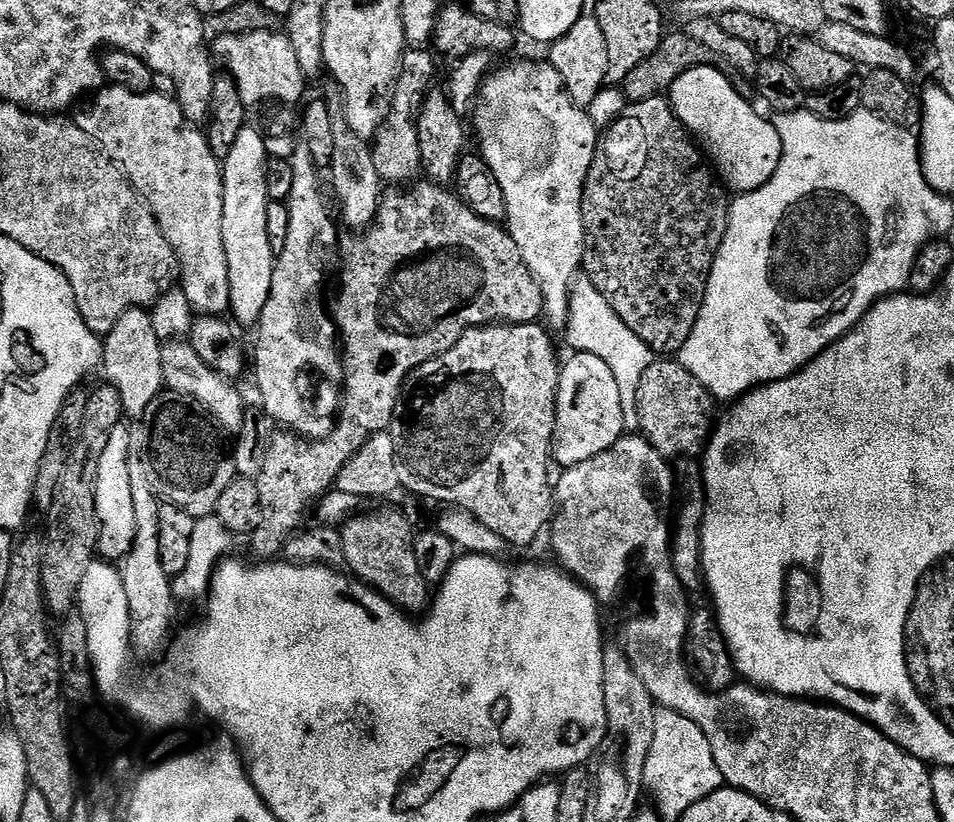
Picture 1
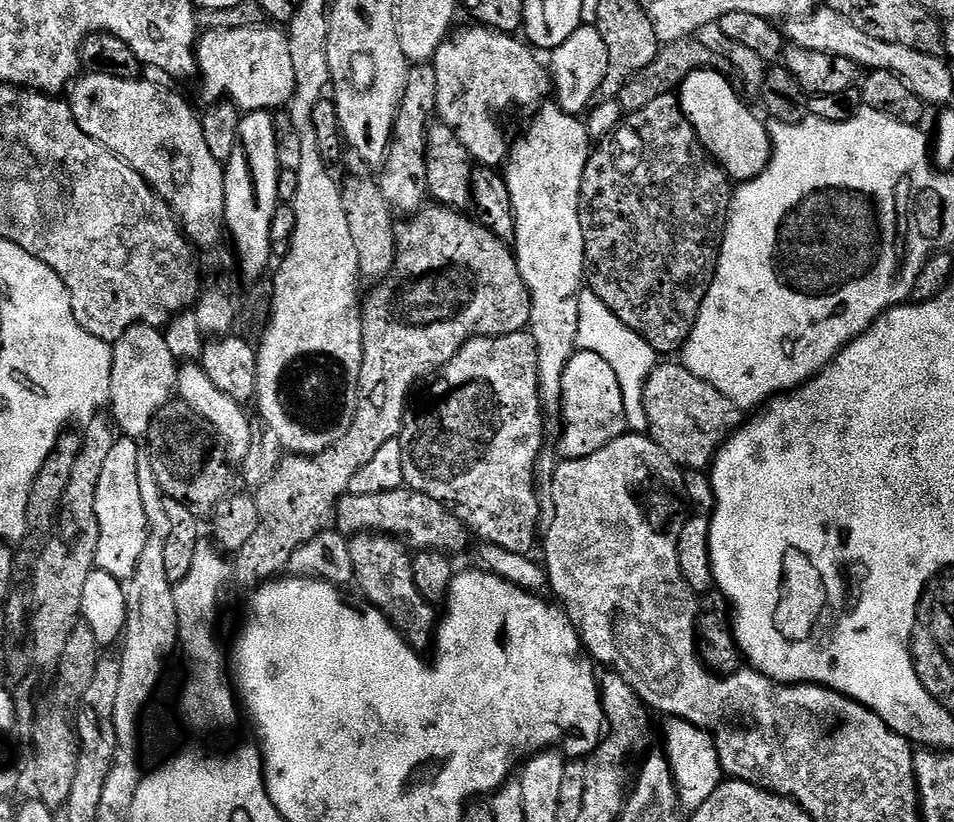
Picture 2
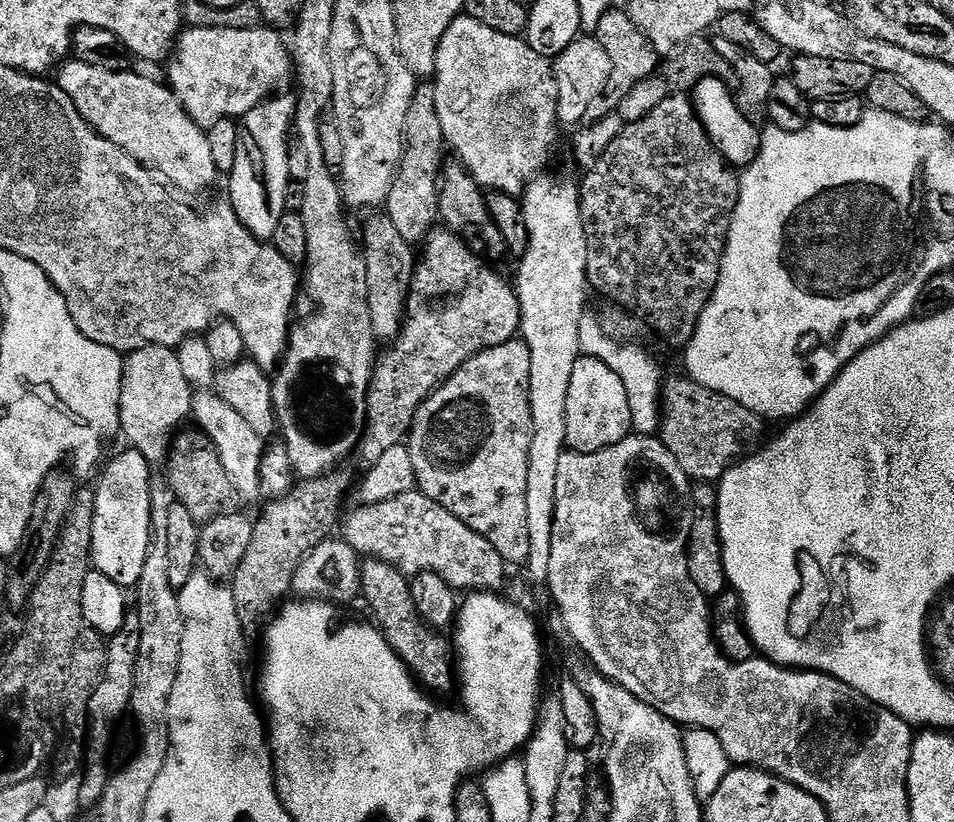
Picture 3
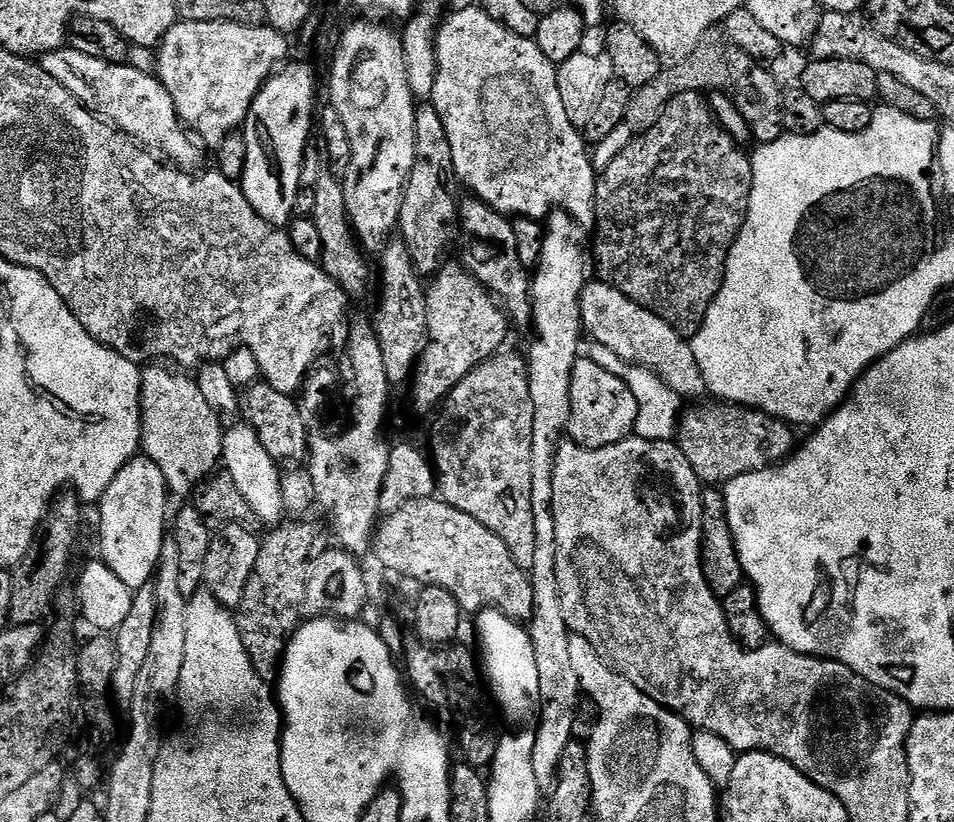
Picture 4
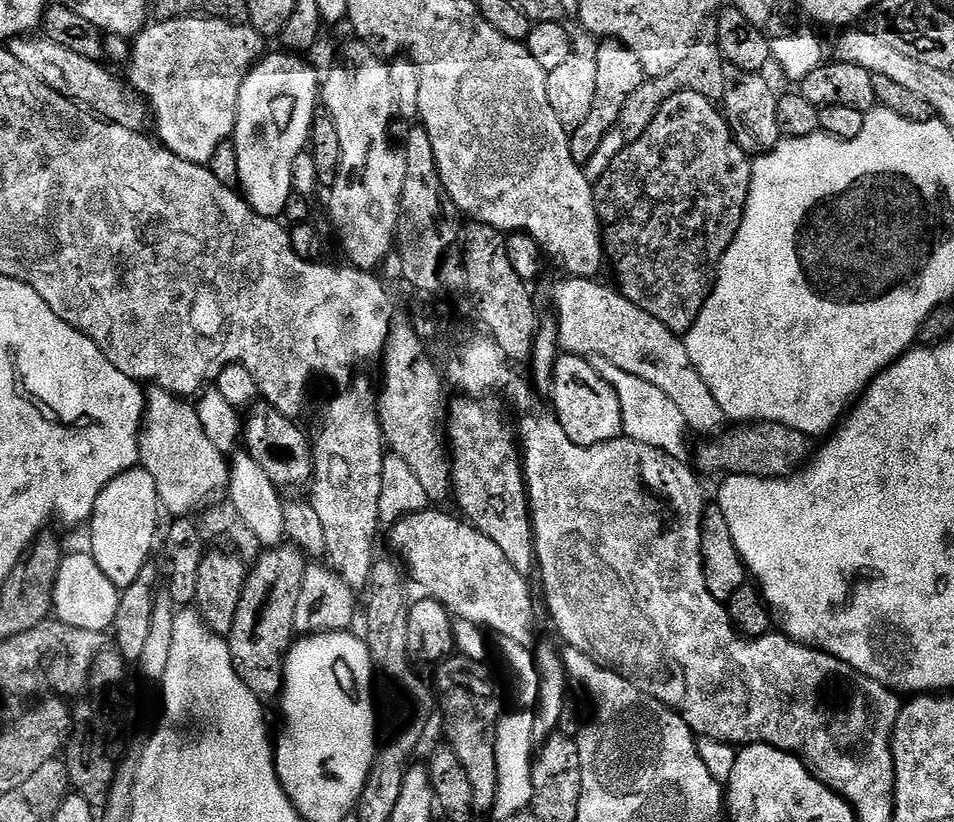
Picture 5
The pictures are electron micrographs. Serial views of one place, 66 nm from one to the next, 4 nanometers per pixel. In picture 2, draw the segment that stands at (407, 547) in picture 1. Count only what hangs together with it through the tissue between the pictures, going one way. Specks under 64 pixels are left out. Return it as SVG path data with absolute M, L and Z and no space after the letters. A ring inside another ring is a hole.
M363 532L348 540L352 575L360 583L369 605L383 614L400 631L404 641L417 652L424 654L433 647L438 627L438 612L419 593L414 584L414 570L409 549L397 537L375 532ZM408 551L408 552L407 552Z

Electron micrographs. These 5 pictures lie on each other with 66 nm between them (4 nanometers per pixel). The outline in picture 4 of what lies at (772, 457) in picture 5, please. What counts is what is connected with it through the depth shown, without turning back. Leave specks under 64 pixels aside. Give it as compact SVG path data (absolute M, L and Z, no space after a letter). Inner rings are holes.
M711 402L705 408L692 406L688 413L685 411L679 417L676 425L674 443L680 453L690 462L694 474L704 486L724 486L729 480L738 478L742 474L757 472L763 468L780 463L781 460L792 455L793 429L785 421L778 420L774 416L768 416L764 412L758 412L754 408L742 408L739 404L726 404L723 402Z

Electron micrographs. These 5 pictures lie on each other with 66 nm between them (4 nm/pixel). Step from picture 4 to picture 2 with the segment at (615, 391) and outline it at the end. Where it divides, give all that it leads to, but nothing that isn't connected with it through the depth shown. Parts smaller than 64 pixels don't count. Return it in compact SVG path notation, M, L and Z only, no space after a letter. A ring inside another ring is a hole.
M575 351L568 357L568 365L562 378L562 421L564 420L564 433L560 436L558 452L561 457L569 460L581 460L609 444L611 440L625 435L624 403L622 402L622 390L618 386L618 378L614 378L614 370L598 354L593 352Z

